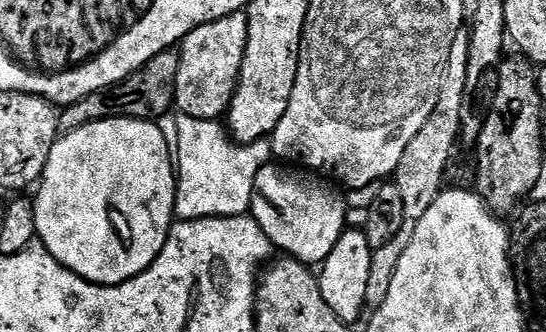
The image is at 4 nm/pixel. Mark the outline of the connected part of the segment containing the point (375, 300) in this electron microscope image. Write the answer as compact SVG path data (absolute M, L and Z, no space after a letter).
M460 31L453 43L453 51L449 51L449 67L445 79L441 83L441 95L437 95L437 107L429 114L429 119L417 131L415 138L405 147L405 155L401 155L401 163L395 168L393 184L401 191L401 200L405 203L405 223L401 223L401 231L385 243L385 247L374 250L369 267L369 284L365 287L365 306L374 311L385 303L389 296L389 286L393 284L393 275L397 275L397 263L401 263L401 255L405 255L405 247L409 247L409 239L413 239L413 231L417 231L417 223L425 216L425 211L433 207L433 199L445 188L443 180L447 177L447 164L451 161L451 148L455 145L455 136L459 133L459 120L463 117L463 100L467 97L467 74L469 74L470 36Z

